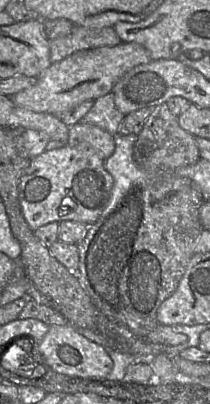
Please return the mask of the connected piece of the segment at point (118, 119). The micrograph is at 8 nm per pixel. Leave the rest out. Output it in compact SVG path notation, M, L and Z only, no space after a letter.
M110 92L95 100L93 107L82 121L95 125L115 136L118 134L124 117L125 115L116 107L114 96Z

